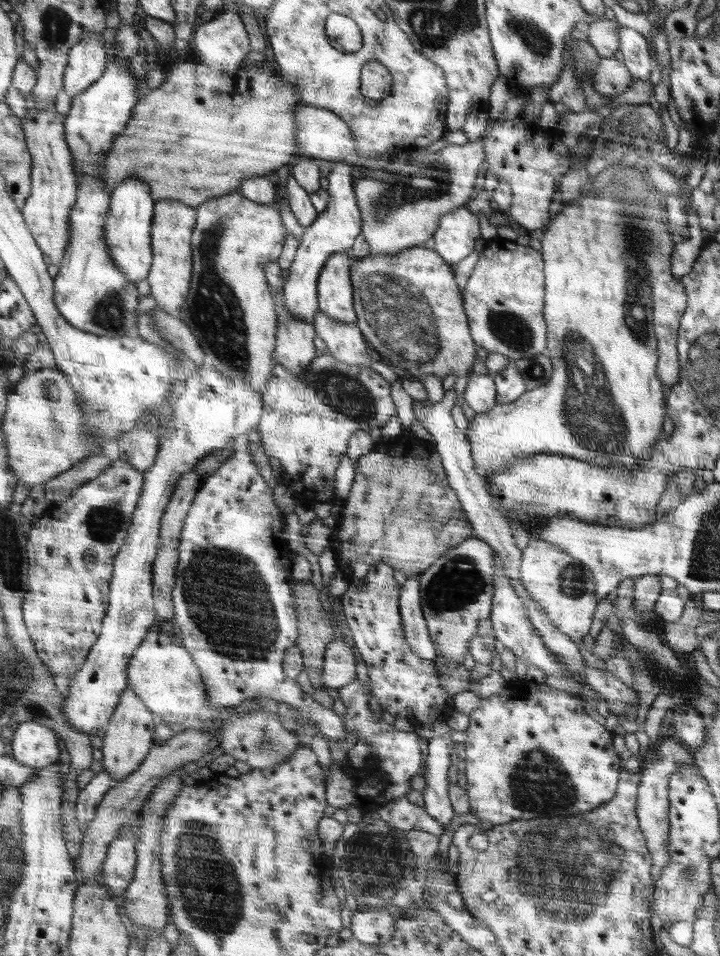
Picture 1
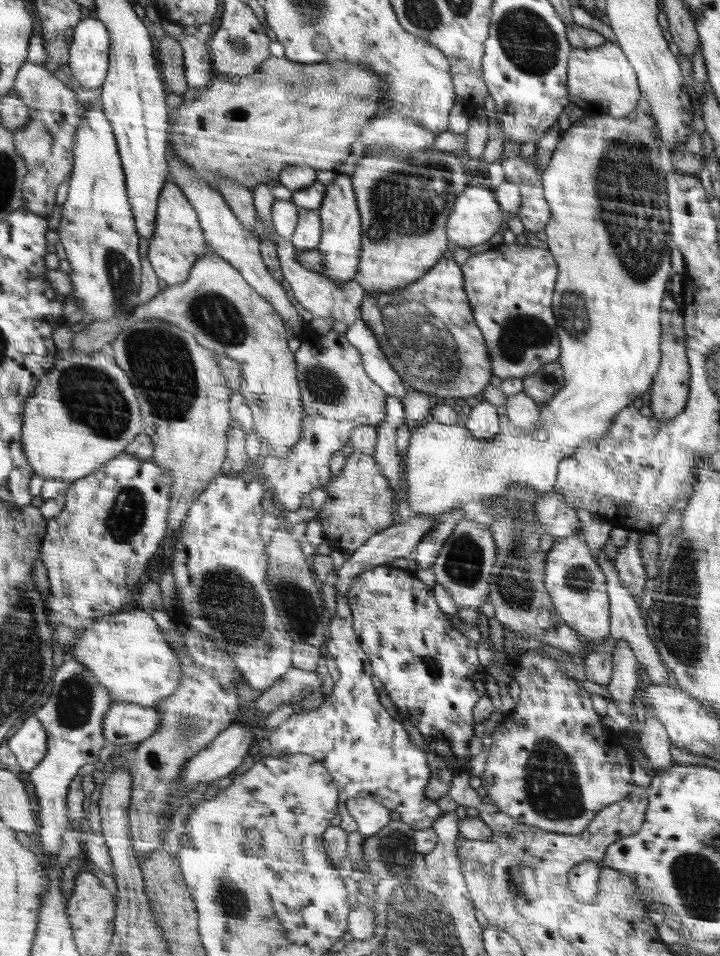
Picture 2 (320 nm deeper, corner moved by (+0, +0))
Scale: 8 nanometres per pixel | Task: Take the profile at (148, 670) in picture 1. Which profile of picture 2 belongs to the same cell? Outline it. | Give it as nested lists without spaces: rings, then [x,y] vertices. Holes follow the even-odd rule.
[[[134,604],[124,611],[100,617],[84,629],[71,644],[67,658],[73,658],[86,667],[116,702],[154,707],[158,701],[172,696],[178,690],[183,675],[183,664],[180,663],[178,654],[174,654],[174,650],[166,644],[160,629],[148,612],[142,612],[142,608]]]

